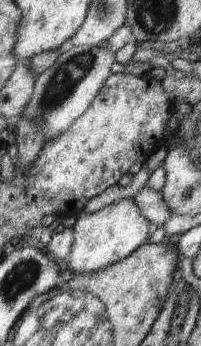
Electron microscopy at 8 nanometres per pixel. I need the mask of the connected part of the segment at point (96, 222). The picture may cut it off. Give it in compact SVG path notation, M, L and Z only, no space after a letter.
M132 198L119 199L92 213L81 213L77 218L68 222L73 231L73 242L66 261L68 269L74 274L90 273L124 259L147 241L146 235L148 235L147 227L149 224L149 221L140 213L139 207L136 207Z

